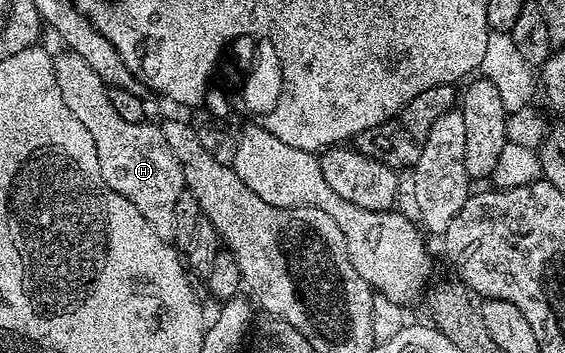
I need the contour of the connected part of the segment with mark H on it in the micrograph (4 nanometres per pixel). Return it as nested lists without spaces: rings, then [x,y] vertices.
[[[64,50],[52,61],[54,78],[58,78],[58,90],[62,90],[62,102],[70,106],[70,114],[90,130],[90,138],[94,138],[94,146],[98,150],[98,167],[102,170],[102,178],[106,178],[106,186],[118,194],[122,194],[154,226],[154,234],[169,242],[175,241],[178,221],[175,214],[175,203],[185,190],[184,175],[178,158],[174,158],[174,150],[170,150],[170,142],[166,142],[166,134],[162,134],[160,124],[149,122],[126,122],[114,110],[108,97],[110,88],[77,52]]]

